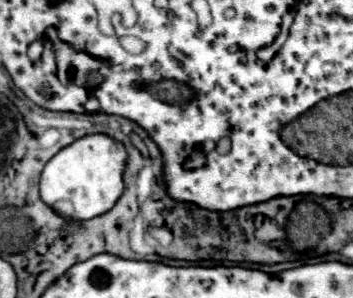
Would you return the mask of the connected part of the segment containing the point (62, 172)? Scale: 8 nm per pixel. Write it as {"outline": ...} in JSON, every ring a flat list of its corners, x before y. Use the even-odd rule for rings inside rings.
{"outline":[[91,134,59,150,41,172,41,200,69,220,89,220,105,214,123,194,127,150,107,134]]}

